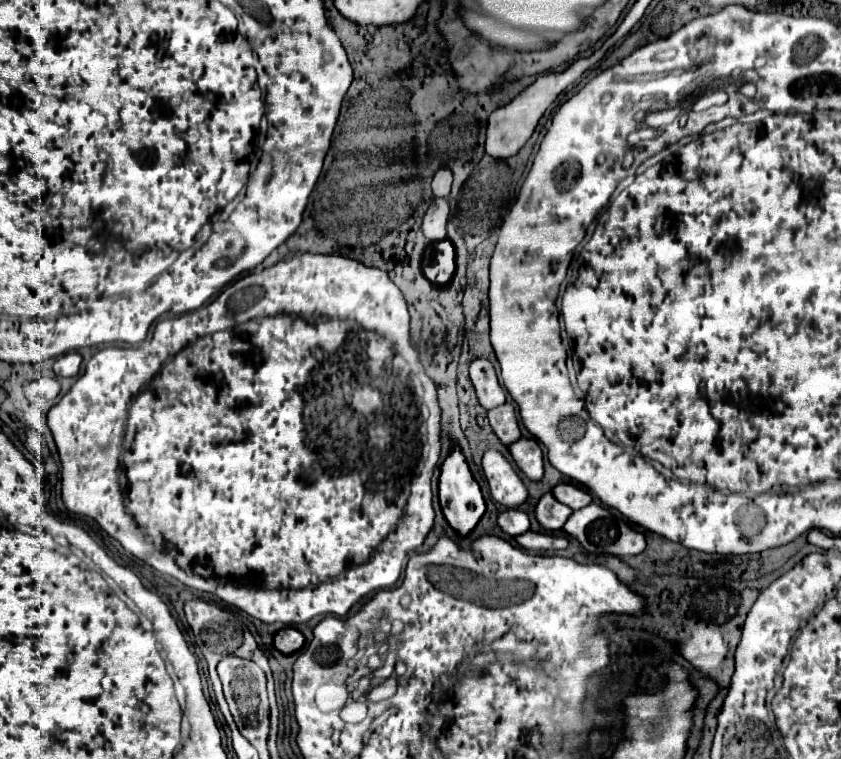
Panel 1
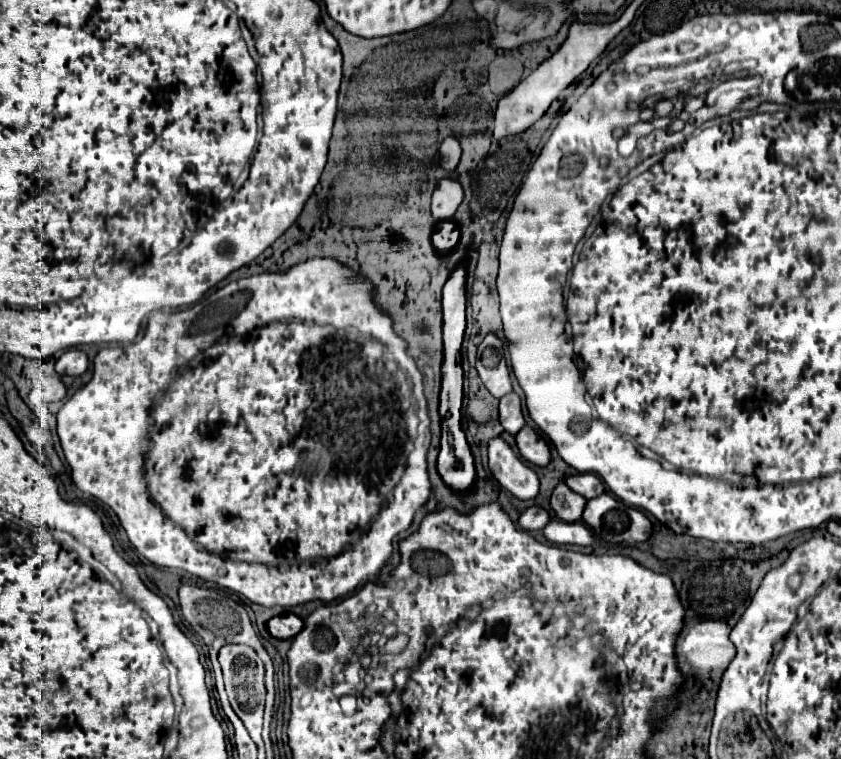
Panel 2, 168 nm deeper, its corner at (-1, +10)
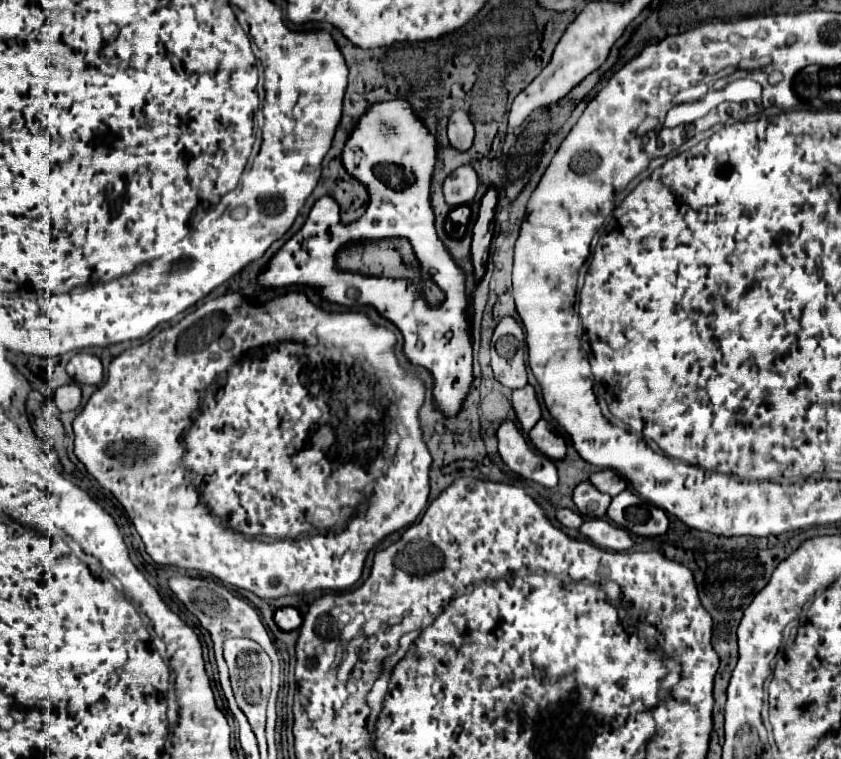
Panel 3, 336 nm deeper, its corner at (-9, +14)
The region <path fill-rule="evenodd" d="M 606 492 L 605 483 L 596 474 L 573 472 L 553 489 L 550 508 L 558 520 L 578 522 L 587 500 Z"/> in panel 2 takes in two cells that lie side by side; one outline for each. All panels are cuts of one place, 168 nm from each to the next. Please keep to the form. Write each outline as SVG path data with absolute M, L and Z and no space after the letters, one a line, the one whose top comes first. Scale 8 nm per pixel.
M573 472L566 476L564 484L568 486L570 490L576 492L576 494L580 494L580 496L586 498L586 500L596 498L596 496L607 492L605 483L602 482L596 474L589 472Z
M559 483L550 497L550 508L558 520L565 522L581 521L586 498L570 490L564 483Z

